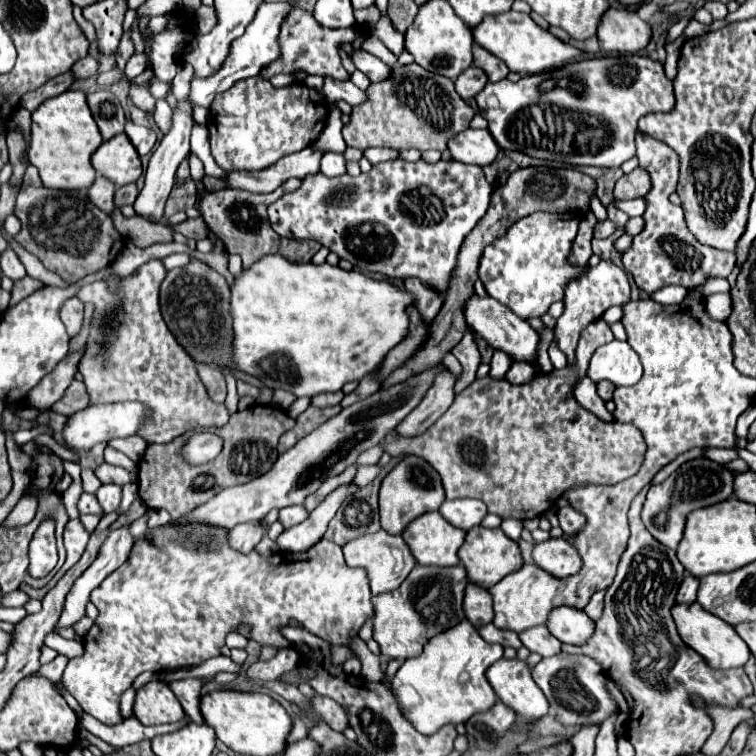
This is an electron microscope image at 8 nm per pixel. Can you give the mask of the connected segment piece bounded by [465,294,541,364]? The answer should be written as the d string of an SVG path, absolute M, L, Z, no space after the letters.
M477 294L471 298L471 302L467 302L467 310L465 310L465 320L467 324L489 342L491 348L495 350L503 350L505 354L509 354L515 362L527 362L533 364L537 362L537 350L541 344L541 336L537 330L533 330L529 326L527 320L515 316L511 310L507 310L507 306L503 306L501 302L497 302L495 298L479 298Z

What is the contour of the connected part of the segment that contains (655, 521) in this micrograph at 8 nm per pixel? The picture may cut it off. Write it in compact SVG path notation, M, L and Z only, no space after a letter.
M695 458L685 462L665 482L649 488L647 500L643 506L643 524L651 532L651 536L655 536L663 546L677 548L677 544L683 538L685 518L689 512L723 502L731 496L733 496L733 472L729 472L725 466L713 460Z

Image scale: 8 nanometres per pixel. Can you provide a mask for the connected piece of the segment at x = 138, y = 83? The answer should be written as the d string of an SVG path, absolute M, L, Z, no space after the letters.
M145 70L143 74L139 74L131 80L131 90L129 90L133 104L137 108L141 108L143 112L149 112L149 114L155 112L155 102L157 102L149 92L149 82L151 82L153 76L155 76L153 70Z

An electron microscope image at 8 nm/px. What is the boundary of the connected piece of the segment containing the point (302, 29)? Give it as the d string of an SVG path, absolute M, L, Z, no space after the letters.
M295 8L283 22L281 26L281 34L279 34L279 46L283 50L283 58L279 58L279 62L271 62L269 66L265 66L261 70L263 78L271 78L275 74L293 74L295 70L307 70L309 74L317 74L321 78L329 76L335 80L349 80L347 70L341 64L341 56L339 56L339 48L343 44L353 44L359 36L361 36L363 28L349 26L349 28L339 28L339 30L331 30L321 26L315 16L309 10L303 8Z

